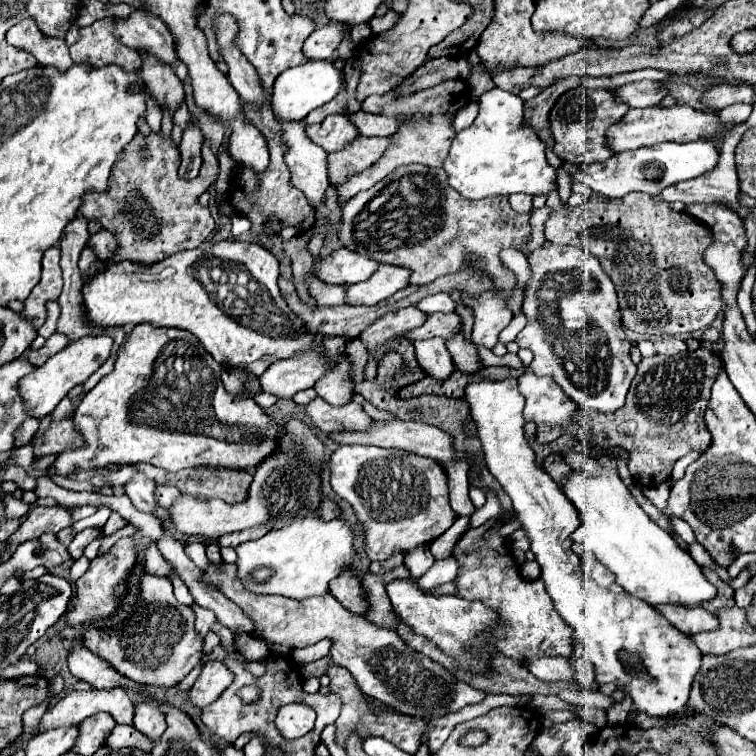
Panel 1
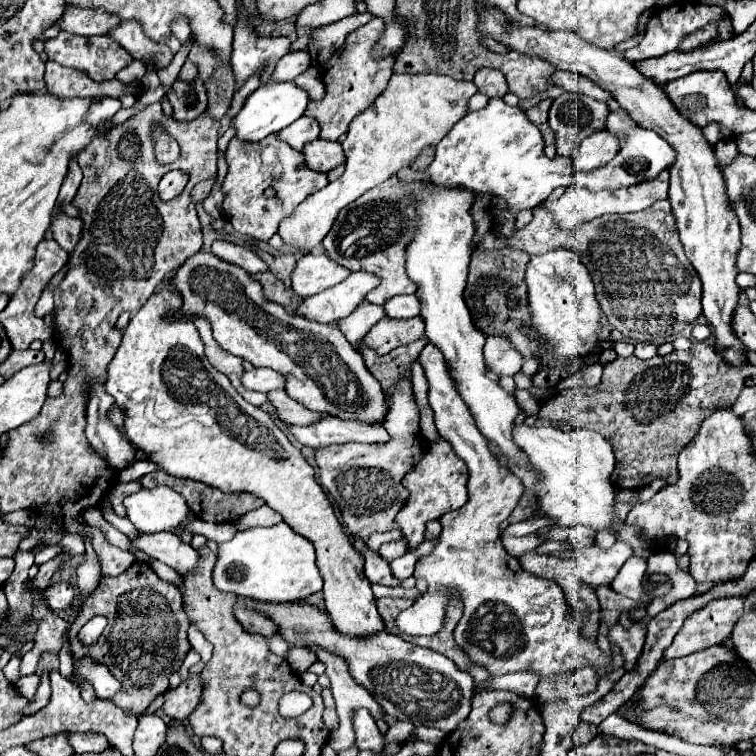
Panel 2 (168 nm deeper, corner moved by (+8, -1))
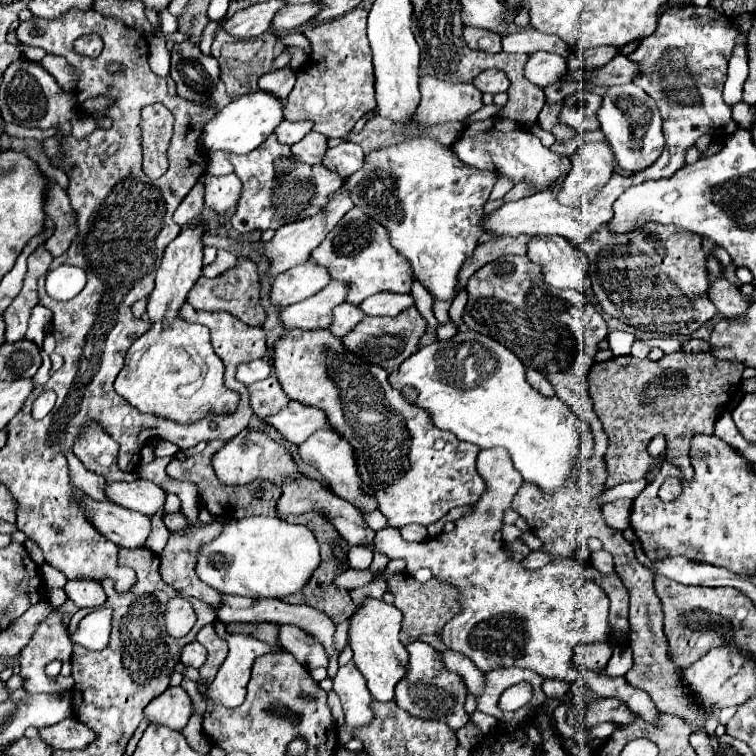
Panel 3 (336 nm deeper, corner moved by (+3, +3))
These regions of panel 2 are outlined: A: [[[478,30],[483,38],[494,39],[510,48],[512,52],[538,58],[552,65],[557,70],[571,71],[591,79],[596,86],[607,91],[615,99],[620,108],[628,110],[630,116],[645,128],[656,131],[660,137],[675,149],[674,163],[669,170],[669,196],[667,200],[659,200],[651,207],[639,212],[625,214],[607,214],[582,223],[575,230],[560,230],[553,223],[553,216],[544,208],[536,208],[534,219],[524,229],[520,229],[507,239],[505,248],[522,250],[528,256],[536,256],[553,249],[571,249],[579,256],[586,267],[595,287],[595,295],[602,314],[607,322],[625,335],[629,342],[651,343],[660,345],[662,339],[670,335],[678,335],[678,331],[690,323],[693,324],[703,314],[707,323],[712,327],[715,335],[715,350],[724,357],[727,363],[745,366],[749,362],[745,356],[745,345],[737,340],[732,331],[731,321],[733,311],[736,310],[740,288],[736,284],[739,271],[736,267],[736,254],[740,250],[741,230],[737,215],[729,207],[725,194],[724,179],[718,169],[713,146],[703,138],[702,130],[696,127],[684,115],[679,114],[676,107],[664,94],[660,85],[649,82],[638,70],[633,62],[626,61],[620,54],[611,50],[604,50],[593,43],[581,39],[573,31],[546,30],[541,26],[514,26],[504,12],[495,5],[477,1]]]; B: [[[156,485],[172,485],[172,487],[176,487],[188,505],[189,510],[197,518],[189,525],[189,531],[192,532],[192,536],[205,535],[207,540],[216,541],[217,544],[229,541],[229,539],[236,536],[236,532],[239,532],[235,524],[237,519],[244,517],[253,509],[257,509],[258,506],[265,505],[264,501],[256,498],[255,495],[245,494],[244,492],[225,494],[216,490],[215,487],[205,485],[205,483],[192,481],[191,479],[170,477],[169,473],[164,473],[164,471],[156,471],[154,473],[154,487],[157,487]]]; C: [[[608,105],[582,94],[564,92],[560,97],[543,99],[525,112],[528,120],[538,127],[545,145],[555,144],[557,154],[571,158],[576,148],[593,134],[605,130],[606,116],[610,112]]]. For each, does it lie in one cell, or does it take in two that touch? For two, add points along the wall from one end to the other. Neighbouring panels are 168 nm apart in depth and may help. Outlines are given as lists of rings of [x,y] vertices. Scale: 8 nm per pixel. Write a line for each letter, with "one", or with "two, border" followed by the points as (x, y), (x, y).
A: two, border (667, 199), (675, 217), (678, 240), (700, 282), (700, 305), (703, 313)
B: two, border (197, 518), (217, 523), (226, 521), (234, 523)
C: two, border (552, 99), (547, 111), (547, 122), (554, 134), (555, 143)

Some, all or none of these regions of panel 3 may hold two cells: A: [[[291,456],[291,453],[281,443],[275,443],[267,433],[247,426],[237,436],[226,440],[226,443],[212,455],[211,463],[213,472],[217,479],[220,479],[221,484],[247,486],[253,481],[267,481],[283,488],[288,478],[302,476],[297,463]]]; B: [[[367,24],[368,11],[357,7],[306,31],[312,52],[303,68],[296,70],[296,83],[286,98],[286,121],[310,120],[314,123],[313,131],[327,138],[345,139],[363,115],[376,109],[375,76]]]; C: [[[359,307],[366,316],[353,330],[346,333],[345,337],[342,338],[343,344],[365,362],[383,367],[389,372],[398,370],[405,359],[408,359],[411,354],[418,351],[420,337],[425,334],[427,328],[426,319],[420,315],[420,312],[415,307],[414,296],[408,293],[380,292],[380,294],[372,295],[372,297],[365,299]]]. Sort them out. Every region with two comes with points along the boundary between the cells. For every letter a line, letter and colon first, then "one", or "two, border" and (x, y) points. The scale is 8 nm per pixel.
A: one
B: one
C: two, border (414, 307), (406, 307), (398, 314), (390, 316), (366, 316)

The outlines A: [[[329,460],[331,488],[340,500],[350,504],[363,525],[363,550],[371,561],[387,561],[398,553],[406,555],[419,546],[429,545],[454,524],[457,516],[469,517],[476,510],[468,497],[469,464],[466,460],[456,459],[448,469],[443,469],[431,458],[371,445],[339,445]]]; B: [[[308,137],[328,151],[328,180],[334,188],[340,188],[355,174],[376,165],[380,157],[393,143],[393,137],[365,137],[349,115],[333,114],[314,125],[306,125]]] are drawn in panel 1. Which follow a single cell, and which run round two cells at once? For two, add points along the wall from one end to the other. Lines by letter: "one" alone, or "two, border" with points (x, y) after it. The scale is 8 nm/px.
A: two, border (445, 469), (449, 506), (457, 515)
B: two, border (363, 136), (341, 149), (329, 153)

